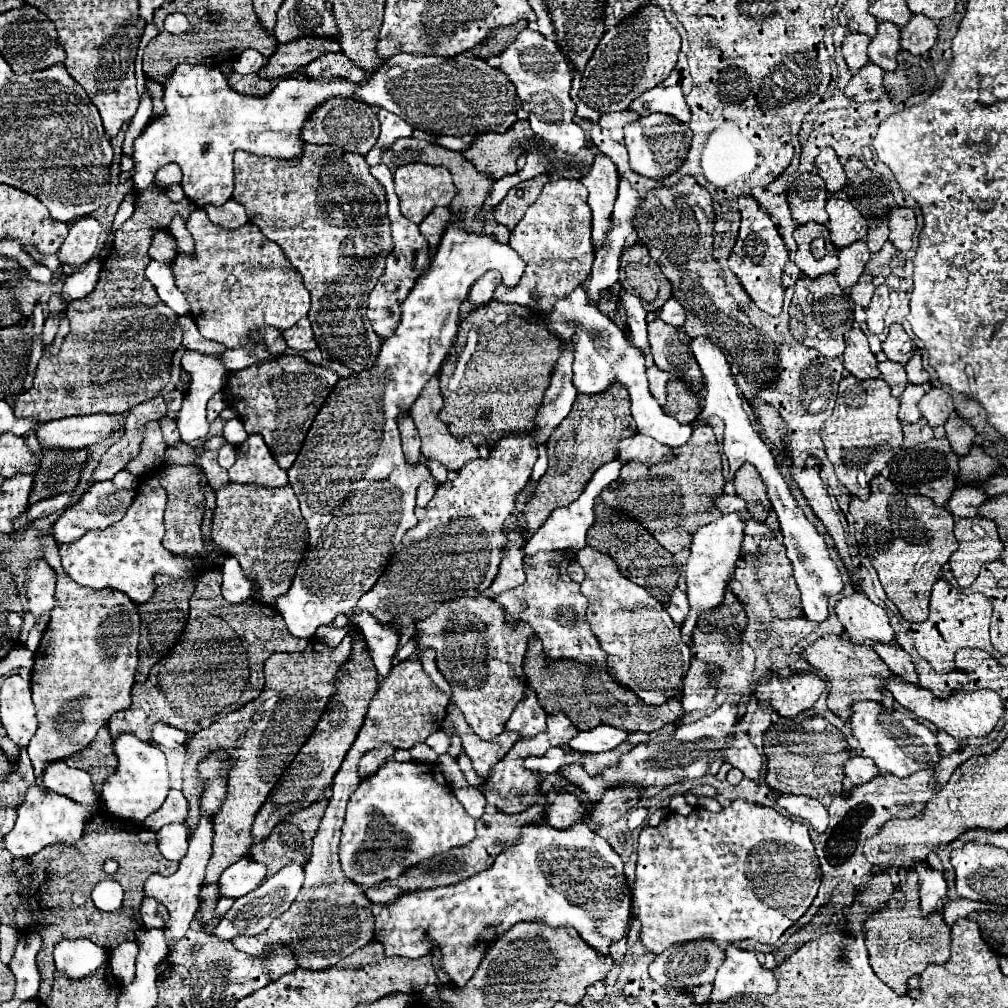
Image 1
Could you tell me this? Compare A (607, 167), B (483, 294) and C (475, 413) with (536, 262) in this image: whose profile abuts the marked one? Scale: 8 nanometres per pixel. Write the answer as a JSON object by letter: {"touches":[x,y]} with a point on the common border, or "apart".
{"A":{"touches":[591,213]},"B":{"touches":[495,289]},"C":{"touches":[512,302]}}

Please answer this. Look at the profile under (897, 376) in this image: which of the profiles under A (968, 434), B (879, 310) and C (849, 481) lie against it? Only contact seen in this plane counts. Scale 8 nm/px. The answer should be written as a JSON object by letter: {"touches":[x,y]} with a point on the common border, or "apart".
{"A":"apart","B":"apart","C":{"touches":[888,387]}}

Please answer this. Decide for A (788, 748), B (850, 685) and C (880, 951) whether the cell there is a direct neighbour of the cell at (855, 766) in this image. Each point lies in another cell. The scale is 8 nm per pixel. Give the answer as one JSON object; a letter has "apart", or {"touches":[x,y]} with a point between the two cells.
{"A":{"touches":[844,770]},"B":"apart","C":"apart"}

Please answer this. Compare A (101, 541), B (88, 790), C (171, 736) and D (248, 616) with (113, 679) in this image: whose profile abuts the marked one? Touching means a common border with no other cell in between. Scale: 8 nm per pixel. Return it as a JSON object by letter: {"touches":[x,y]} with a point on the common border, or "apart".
{"A":{"touches":[91,586]},"B":{"touches":[44,770]},"C":"apart","D":{"touches":[123,709]}}

